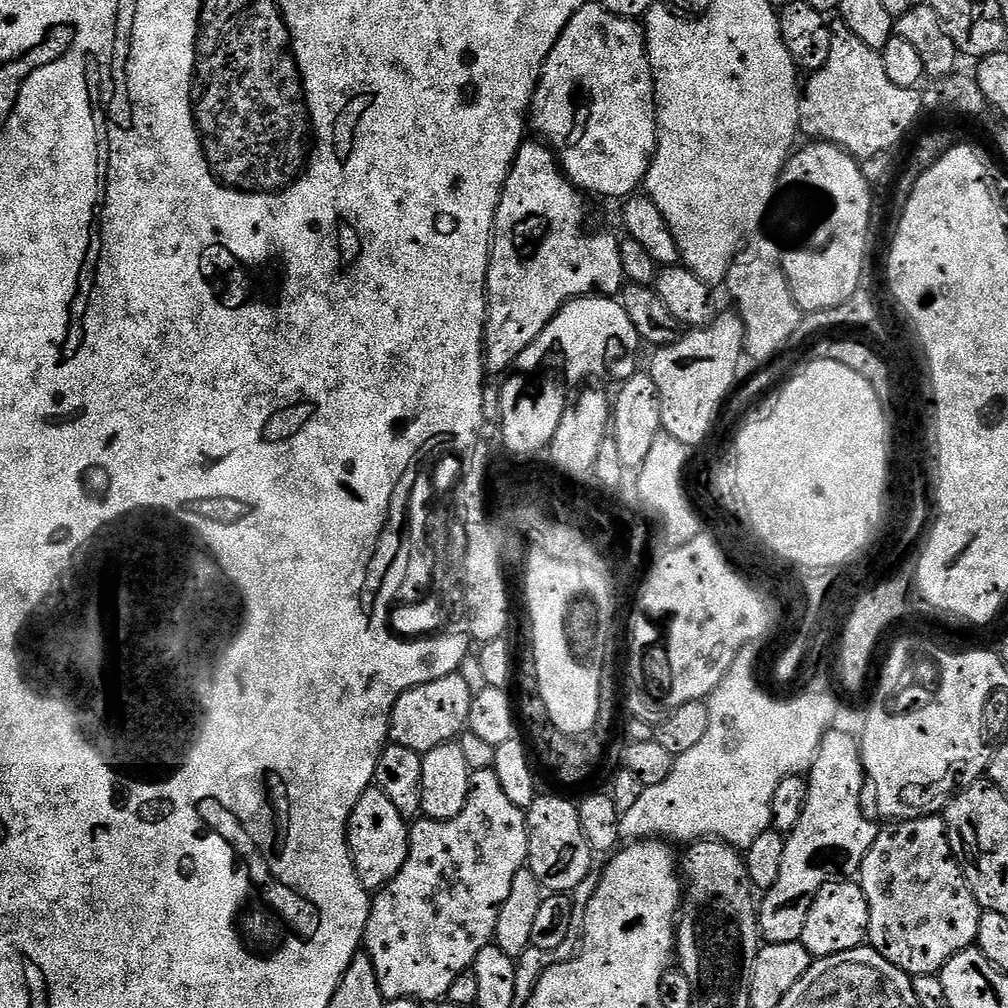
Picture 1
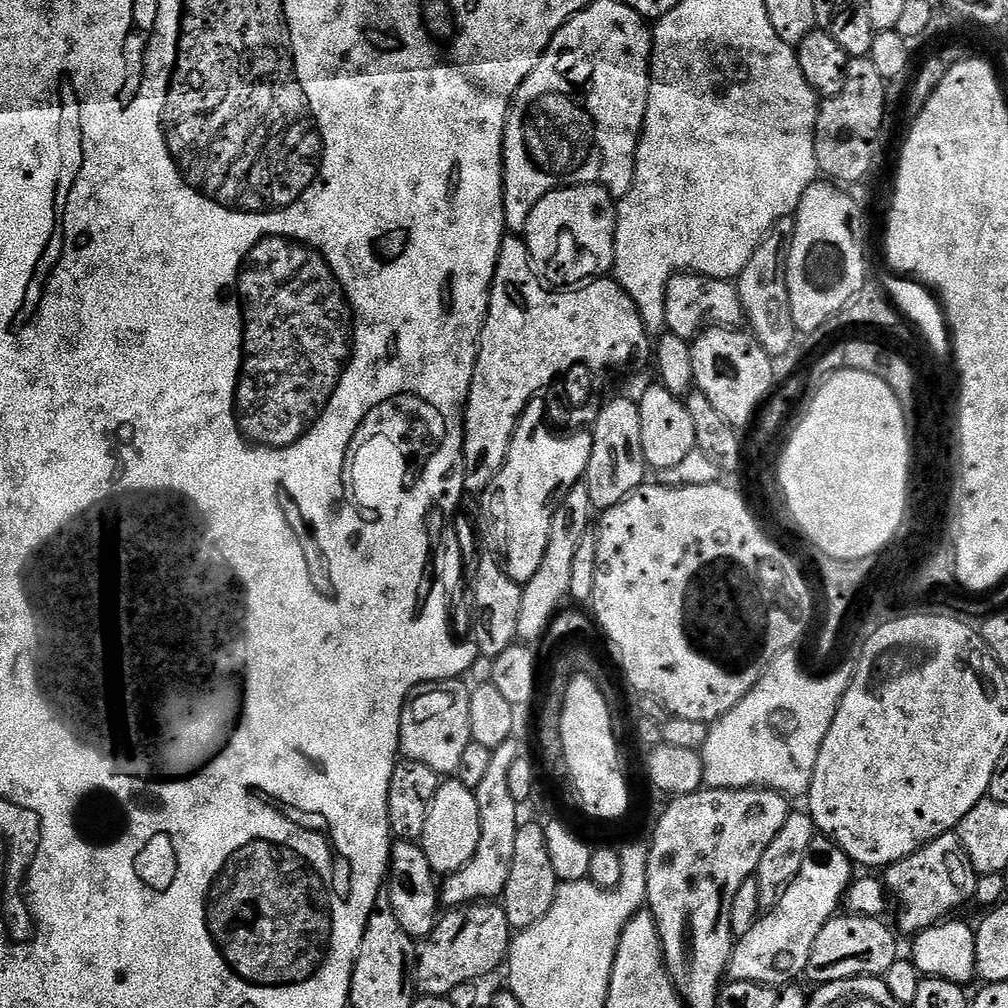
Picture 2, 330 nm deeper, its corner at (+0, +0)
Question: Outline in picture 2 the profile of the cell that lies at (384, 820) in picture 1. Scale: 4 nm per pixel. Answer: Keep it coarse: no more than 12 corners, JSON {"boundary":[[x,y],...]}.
{"boundary":[[396,840],[386,903],[402,930],[427,938],[442,912],[419,843]]}

